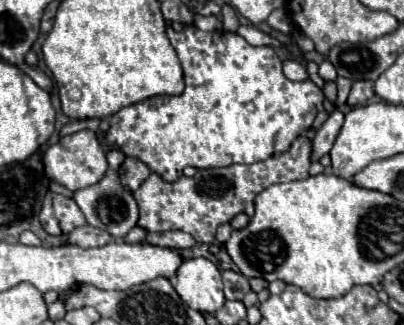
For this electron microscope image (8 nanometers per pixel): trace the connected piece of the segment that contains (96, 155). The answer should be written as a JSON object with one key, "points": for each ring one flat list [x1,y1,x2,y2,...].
{"points":[[80,130,76,134,62,136,60,142,52,144,44,152,44,158,42,160,44,160,44,172,46,172,46,176,50,180,66,186,72,192,100,182,100,178,104,178,104,174,108,170,106,154,102,152,102,148,98,144,98,136,92,130]]}

